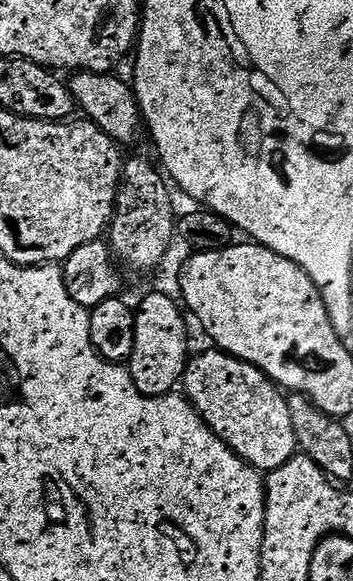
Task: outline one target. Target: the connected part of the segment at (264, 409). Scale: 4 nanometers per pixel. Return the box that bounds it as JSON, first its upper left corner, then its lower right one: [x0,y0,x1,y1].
[182,349,298,473]

